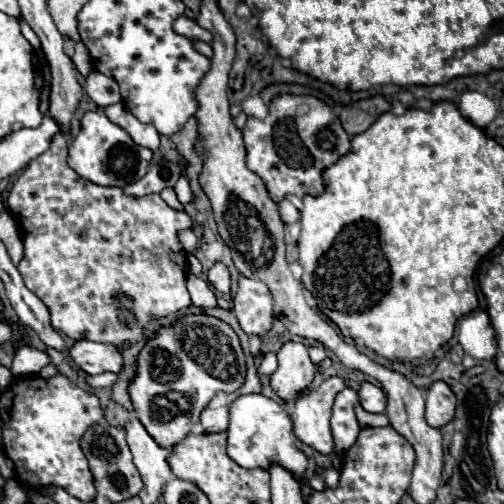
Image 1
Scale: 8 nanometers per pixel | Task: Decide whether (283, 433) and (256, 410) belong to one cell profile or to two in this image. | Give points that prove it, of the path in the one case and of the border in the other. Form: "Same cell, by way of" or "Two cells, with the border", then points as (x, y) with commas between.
Same cell, by way of (276, 425)

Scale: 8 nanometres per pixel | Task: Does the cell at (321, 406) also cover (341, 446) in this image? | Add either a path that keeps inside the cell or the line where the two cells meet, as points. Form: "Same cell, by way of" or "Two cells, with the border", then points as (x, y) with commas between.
Two cells, with the border (334, 453), (335, 440), (333, 439), (330, 426), (332, 408), (337, 395), (348, 386)

